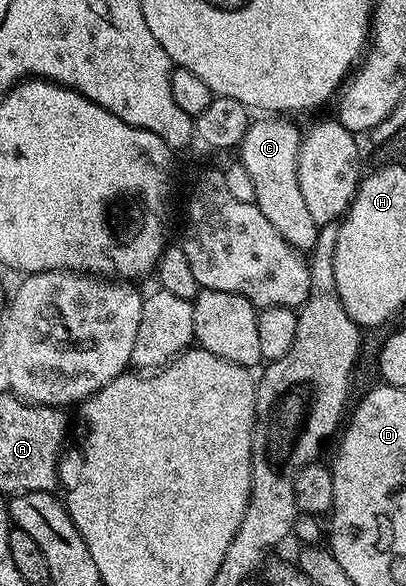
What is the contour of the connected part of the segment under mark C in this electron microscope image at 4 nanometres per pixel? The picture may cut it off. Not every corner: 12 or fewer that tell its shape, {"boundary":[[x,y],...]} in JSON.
{"boundary":[[257,117],[239,148],[257,207],[302,253],[318,223],[299,190],[302,128]]}

